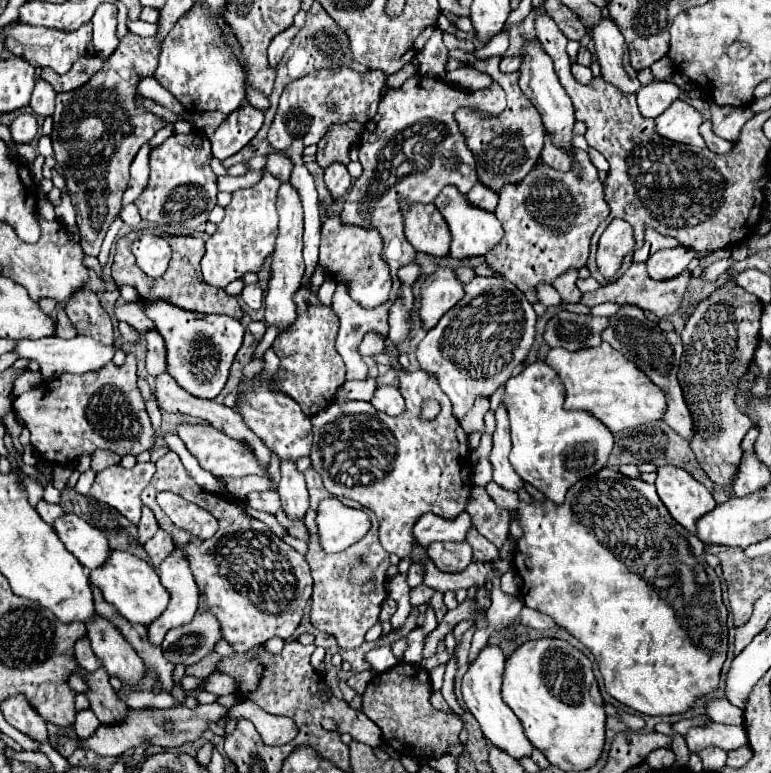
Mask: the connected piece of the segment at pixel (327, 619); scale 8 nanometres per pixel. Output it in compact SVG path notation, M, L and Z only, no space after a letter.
M309 468L305 470L305 480L307 480L307 488L309 488L309 496L311 496L311 506L309 512L305 516L305 526L311 532L311 542L309 542L309 552L307 552L307 562L311 566L311 574L313 574L313 604L311 604L311 622L323 630L329 632L337 638L339 646L345 650L357 648L363 644L367 630L375 624L375 620L379 618L379 610L383 600L387 598L385 592L385 572L389 568L389 554L383 550L379 536L377 536L377 516L373 512L369 512L371 518L371 532L367 534L365 546L349 546L347 550L339 552L339 554L327 554L323 552L323 548L319 546L319 530L317 530L317 506L323 498L329 498L331 494L325 490L321 476Z

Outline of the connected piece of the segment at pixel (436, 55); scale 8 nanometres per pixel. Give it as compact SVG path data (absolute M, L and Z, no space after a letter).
M434 32L423 50L416 55L419 60L419 74L429 78L445 78L447 76L447 56L449 50L443 44L441 32Z

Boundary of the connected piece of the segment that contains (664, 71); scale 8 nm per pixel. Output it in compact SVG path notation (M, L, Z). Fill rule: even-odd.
M665 56L665 58L657 60L657 62L651 66L651 72L653 72L655 78L665 80L665 78L669 78L669 76L673 74L673 64L671 64L671 60Z

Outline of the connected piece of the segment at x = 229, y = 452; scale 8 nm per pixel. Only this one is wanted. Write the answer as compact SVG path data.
M179 424L175 432L185 442L187 450L199 460L199 466L203 470L215 474L215 476L231 476L231 478L241 478L241 476L247 476L247 474L267 476L265 468L261 468L257 464L253 452L245 444L239 444L237 440L221 434L211 424Z

